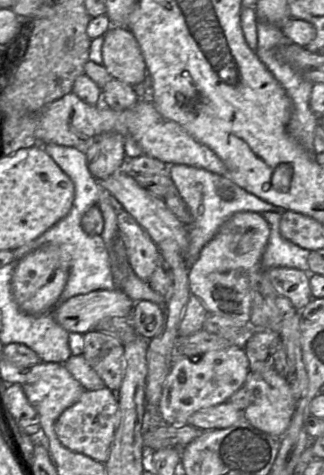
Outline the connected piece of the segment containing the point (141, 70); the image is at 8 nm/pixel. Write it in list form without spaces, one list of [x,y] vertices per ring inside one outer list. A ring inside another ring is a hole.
[[[111,27],[104,35],[103,66],[109,74],[130,86],[147,77],[145,61],[133,33],[126,27]]]

